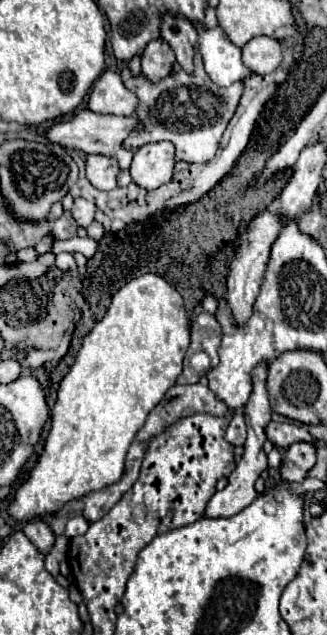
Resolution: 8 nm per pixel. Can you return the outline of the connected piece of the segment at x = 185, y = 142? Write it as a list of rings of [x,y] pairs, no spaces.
[[[197,52],[197,66],[193,74],[185,74],[183,70],[175,76],[167,76],[165,80],[153,84],[143,74],[133,78],[129,68],[121,72],[121,78],[127,88],[133,88],[133,92],[139,98],[137,118],[139,122],[145,122],[145,130],[133,138],[133,146],[149,144],[149,142],[161,142],[169,140],[175,144],[175,160],[187,160],[187,162],[209,162],[219,146],[219,140],[233,118],[233,112],[239,104],[243,82],[235,82],[229,88],[215,86],[211,78],[205,74],[205,68],[201,66],[201,56]]]

